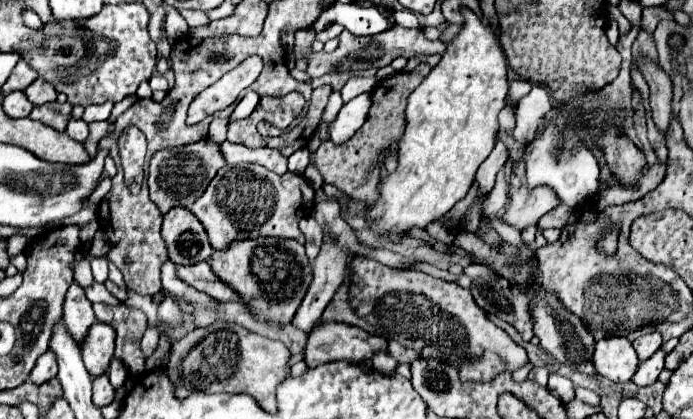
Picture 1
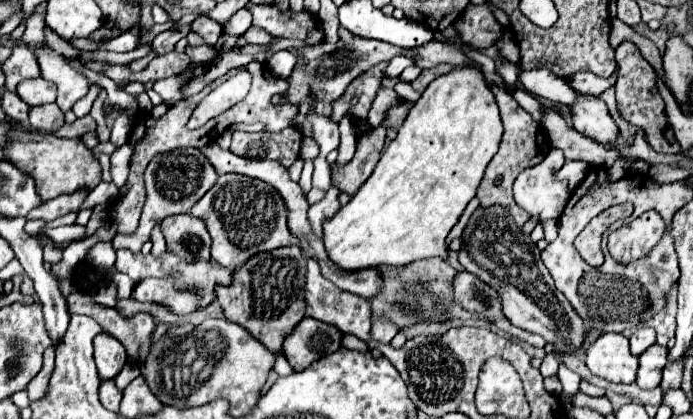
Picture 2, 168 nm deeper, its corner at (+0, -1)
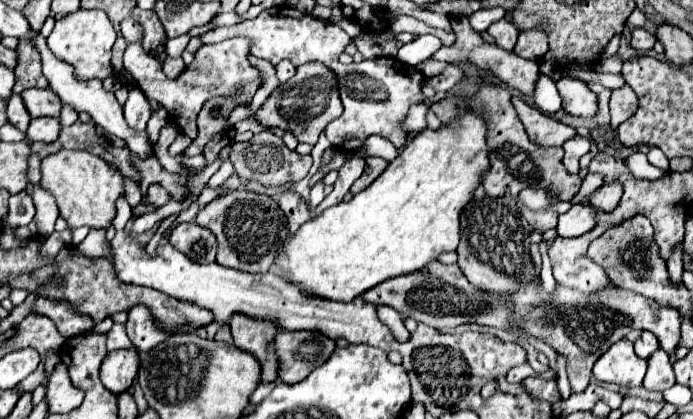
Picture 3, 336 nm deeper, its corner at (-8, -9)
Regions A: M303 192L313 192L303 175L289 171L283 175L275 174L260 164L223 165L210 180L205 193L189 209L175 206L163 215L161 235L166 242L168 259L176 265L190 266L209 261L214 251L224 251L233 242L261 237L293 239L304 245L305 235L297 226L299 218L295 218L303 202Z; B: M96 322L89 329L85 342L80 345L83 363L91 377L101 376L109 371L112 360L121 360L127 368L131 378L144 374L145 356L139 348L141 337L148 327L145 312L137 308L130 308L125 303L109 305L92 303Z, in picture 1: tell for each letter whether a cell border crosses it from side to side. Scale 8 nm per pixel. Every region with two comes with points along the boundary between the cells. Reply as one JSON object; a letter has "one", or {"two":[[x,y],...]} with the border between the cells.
{"A":{"two":[[187,209],[204,227],[213,251]]},"B":{"two":[[96,321],[107,323],[115,333],[114,358]]}}

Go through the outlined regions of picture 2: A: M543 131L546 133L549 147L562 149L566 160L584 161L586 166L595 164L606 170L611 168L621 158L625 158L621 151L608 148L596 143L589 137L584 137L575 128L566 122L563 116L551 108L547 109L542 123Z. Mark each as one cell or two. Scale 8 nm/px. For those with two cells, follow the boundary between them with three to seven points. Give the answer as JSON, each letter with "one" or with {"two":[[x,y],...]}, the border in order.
{"A":"one"}

